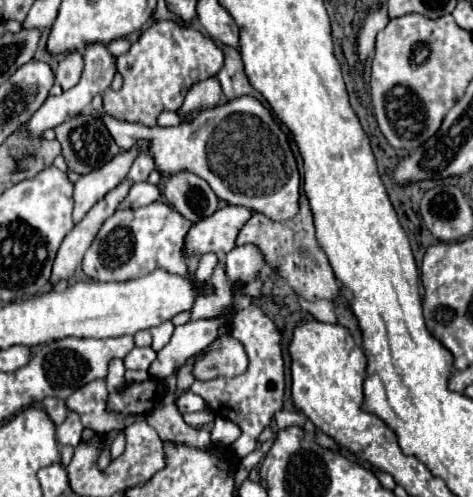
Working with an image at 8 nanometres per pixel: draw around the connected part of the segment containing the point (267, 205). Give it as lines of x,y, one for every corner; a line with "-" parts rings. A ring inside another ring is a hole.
241,96
217,108
203,110
191,124
183,122
173,128
145,128
143,124
123,122
109,114
101,114
101,122
121,150
133,148
137,140
147,140
147,148
143,150
153,156
161,178
181,170
193,172
227,204
245,206
271,220
289,220
299,210
301,178
287,136
269,110
253,96

